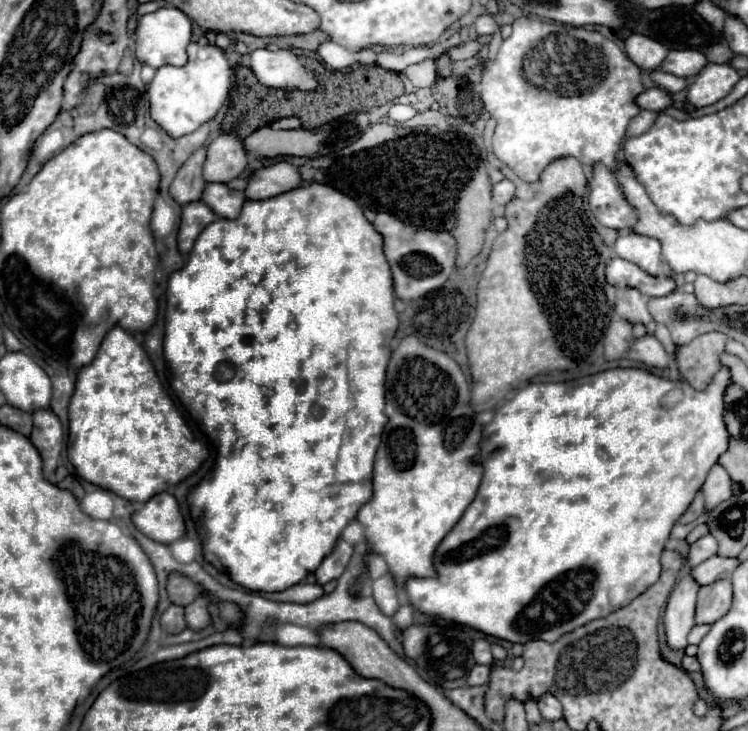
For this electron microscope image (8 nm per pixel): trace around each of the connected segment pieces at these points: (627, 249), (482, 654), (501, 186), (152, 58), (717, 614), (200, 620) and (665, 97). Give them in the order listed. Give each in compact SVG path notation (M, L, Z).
M624 233L614 243L614 253L626 261L636 263L648 273L658 275L662 269L662 247L654 237L644 237L638 233Z
M476 639L474 647L472 647L472 653L474 653L476 663L482 663L482 665L492 665L494 663L492 653L490 653L490 643L486 639Z
M504 179L494 185L494 201L500 205L506 205L514 197L514 183L510 179Z
M162 7L154 13L144 15L136 25L136 59L158 69L162 65L186 65L186 47L192 37L190 19L176 7Z
M728 579L700 587L696 603L696 623L718 621L728 613L730 605L732 605L732 583Z
M198 595L186 609L186 623L190 629L204 629L210 625L210 611L208 611L208 599L204 595Z
M652 87L652 89L648 89L646 93L638 95L636 103L638 103L642 109L648 109L648 111L664 111L664 109L672 107L672 97L670 97L664 89Z

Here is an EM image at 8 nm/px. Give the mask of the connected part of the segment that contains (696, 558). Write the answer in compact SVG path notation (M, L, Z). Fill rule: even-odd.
M704 535L696 543L692 543L690 553L688 553L688 563L690 567L696 567L716 553L718 553L718 541L712 535Z

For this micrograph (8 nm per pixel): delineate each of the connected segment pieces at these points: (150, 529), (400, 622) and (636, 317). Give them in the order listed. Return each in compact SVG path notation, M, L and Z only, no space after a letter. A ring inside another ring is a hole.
M158 493L132 517L134 525L158 543L174 543L186 535L186 523L174 495Z
M402 603L392 619L400 629L406 629L406 625L412 623L412 615L414 615L414 607L410 603Z
M622 289L620 297L614 307L618 317L626 317L630 323L644 323L648 325L652 321L648 309L646 309L646 297L638 289Z

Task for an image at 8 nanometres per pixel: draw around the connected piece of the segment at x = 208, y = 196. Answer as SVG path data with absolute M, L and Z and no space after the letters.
M206 183L202 201L206 201L206 205L210 205L218 217L238 217L238 209L246 197L242 191L234 191L224 183Z

